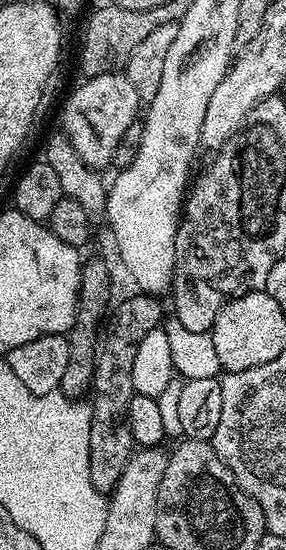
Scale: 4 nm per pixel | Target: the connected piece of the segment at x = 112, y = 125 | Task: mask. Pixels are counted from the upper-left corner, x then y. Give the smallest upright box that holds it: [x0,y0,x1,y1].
[62,72,142,171]

